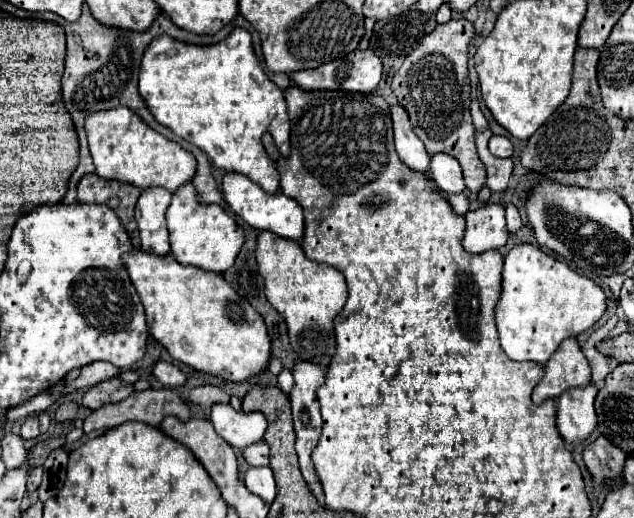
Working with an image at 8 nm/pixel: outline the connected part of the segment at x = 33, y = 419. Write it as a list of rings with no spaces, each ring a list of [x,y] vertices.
[[[31,415],[25,419],[23,427],[21,427],[21,437],[23,439],[37,439],[39,437],[39,419],[37,415]]]

